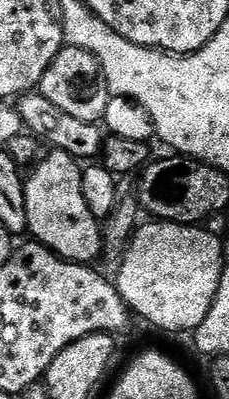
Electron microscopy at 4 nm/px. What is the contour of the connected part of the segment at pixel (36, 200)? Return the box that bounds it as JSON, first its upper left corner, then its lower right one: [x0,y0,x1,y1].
[25,149,103,264]

